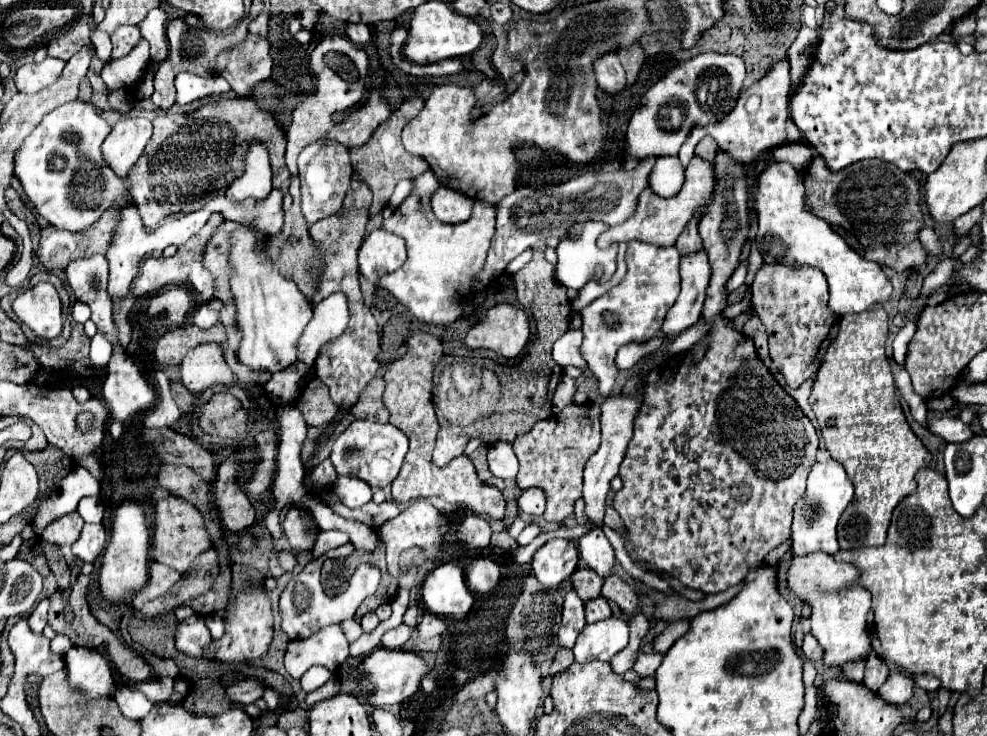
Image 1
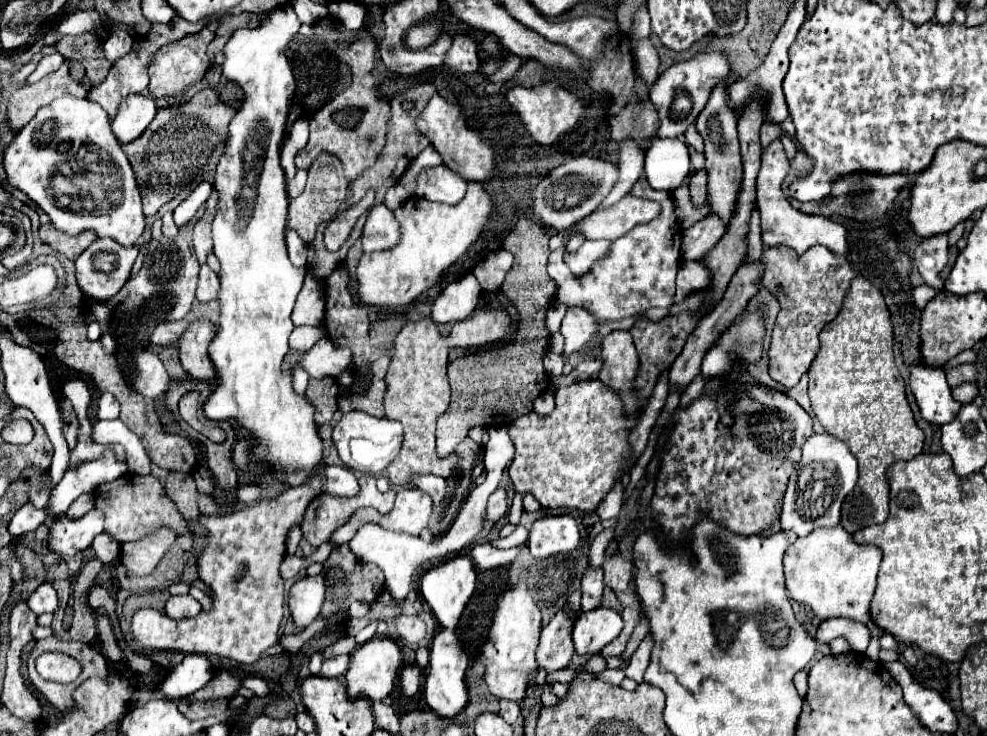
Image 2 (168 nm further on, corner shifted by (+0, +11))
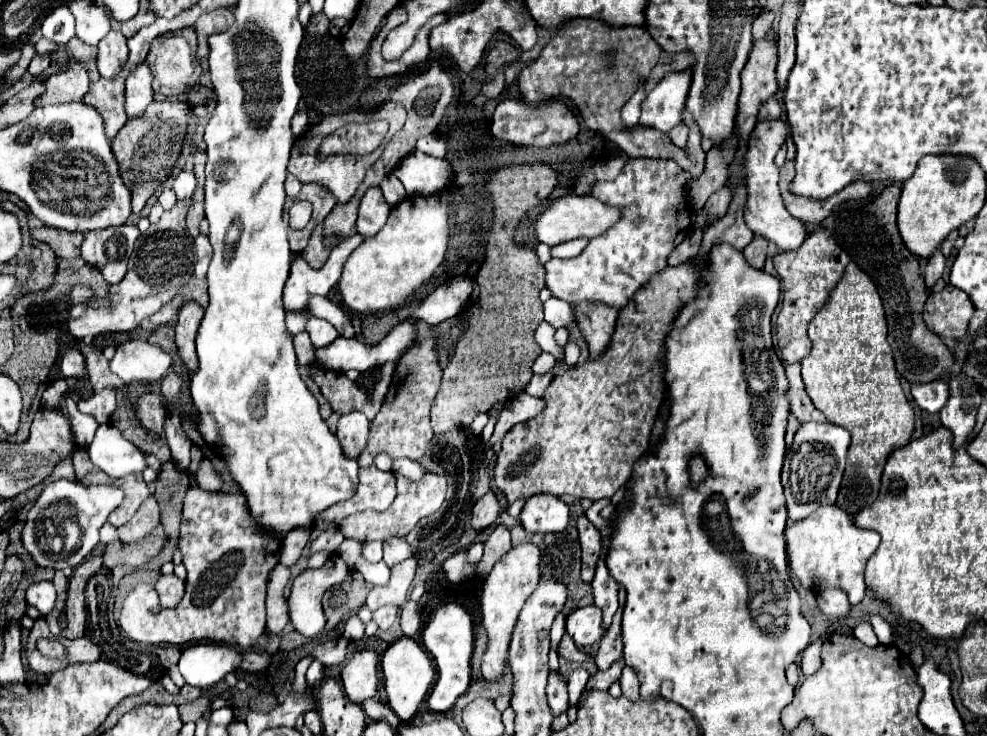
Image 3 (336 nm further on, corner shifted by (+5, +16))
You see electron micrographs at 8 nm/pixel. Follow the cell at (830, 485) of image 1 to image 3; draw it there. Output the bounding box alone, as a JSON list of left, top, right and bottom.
[782,422,850,520]

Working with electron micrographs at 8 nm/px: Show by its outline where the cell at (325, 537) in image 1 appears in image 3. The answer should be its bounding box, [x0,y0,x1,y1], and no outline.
[340,472,446,542]

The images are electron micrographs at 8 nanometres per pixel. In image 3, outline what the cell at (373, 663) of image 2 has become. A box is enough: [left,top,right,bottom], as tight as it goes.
[342,650,378,704]

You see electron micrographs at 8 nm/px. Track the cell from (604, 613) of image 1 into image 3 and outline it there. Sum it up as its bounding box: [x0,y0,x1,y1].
[578,514,602,582]

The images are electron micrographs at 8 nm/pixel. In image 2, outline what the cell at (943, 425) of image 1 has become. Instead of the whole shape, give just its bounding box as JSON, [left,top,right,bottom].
[909,363,963,423]

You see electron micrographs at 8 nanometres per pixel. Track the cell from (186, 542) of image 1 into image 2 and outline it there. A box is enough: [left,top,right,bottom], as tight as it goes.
[95,473,191,541]

